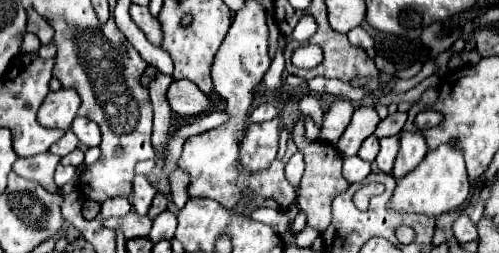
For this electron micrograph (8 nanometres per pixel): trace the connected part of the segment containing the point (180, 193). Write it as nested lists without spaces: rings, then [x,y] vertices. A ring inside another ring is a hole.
[[[175,168],[171,174],[169,174],[169,186],[171,186],[171,198],[175,202],[177,208],[183,208],[185,202],[189,200],[189,194],[187,194],[187,186],[191,184],[191,180],[187,178],[185,170],[179,170]]]

